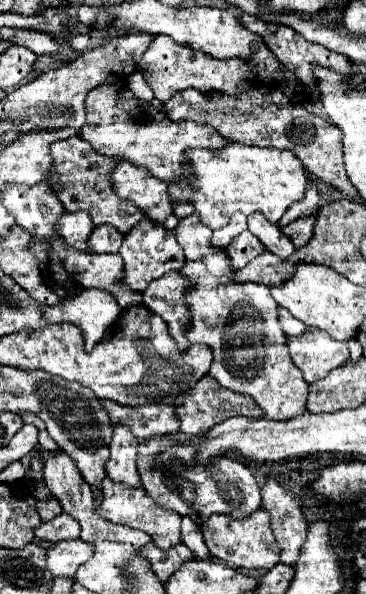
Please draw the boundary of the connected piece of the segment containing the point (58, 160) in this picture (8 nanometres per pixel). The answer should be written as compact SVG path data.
M71 136L67 140L55 142L51 146L51 156L55 162L55 172L51 174L53 184L57 188L55 194L63 202L65 210L69 212L85 210L91 214L95 226L111 224L121 234L127 232L127 228L133 228L139 220L147 218L143 216L143 212L137 212L135 204L119 200L119 196L115 196L115 190L111 188L111 182L107 182L107 176L111 176L111 168L115 168L115 164L121 164L123 160L107 160L107 156L99 156L89 142L81 140L81 136Z

